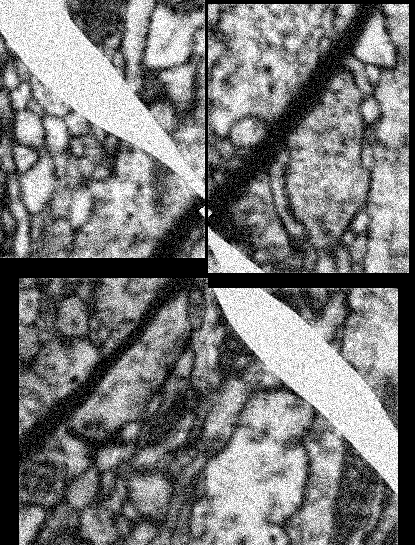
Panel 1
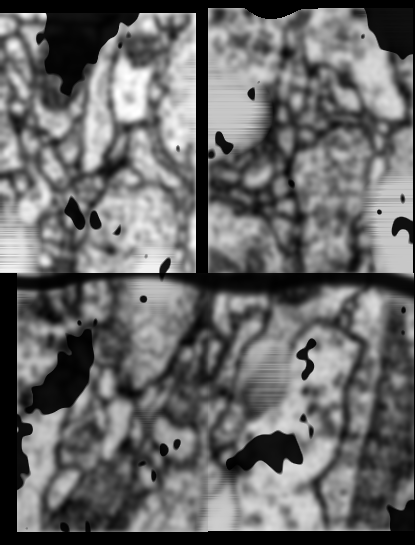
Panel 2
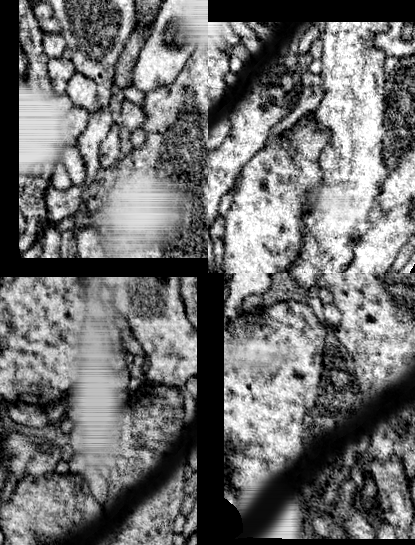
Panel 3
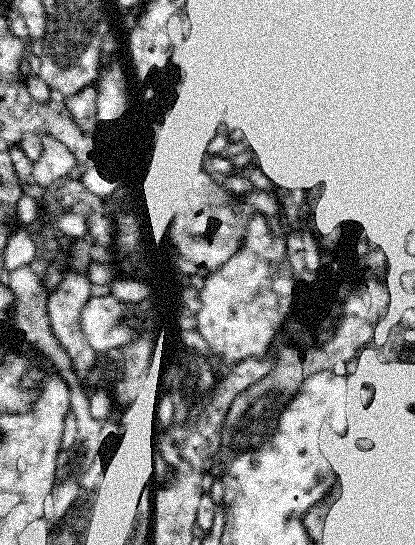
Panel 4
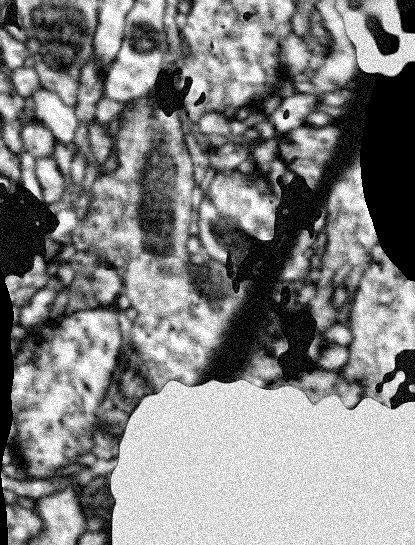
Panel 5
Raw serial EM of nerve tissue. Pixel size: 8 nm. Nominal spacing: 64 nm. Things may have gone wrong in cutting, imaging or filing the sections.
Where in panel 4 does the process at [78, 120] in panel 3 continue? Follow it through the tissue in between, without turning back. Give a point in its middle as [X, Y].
[31, 146]

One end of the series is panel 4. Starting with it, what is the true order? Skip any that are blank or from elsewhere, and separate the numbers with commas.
4, 2, 1, 5, 3

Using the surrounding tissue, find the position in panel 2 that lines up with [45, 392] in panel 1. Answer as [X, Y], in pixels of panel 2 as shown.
[44, 318]

